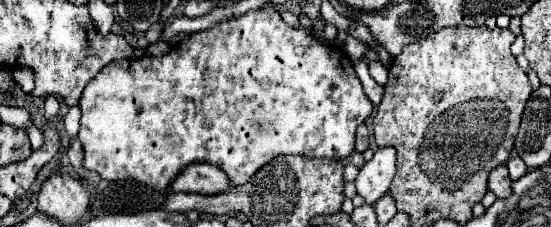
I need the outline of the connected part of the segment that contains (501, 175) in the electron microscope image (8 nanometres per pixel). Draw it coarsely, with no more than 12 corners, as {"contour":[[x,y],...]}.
{"contour":[[497,166],[489,176],[489,190],[497,198],[511,196],[507,166]]}

